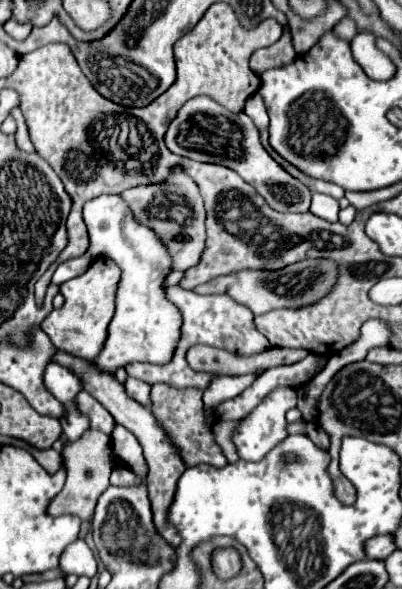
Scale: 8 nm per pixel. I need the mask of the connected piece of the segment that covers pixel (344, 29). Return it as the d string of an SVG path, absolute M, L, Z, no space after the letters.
M345 17L332 28L332 32L334 32L334 36L338 36L338 38L350 42L350 40L357 34L357 28L352 19Z

